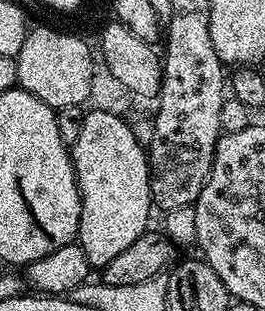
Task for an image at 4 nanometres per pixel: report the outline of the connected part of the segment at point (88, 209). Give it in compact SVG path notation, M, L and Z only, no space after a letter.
M91 108L80 130L80 139L72 147L74 172L78 174L78 190L82 193L80 223L76 244L88 255L91 267L101 267L112 263L116 255L121 255L131 243L136 243L142 233L147 232L152 210L150 195L150 163L147 150L138 142L136 134L130 130L128 122L117 112Z

